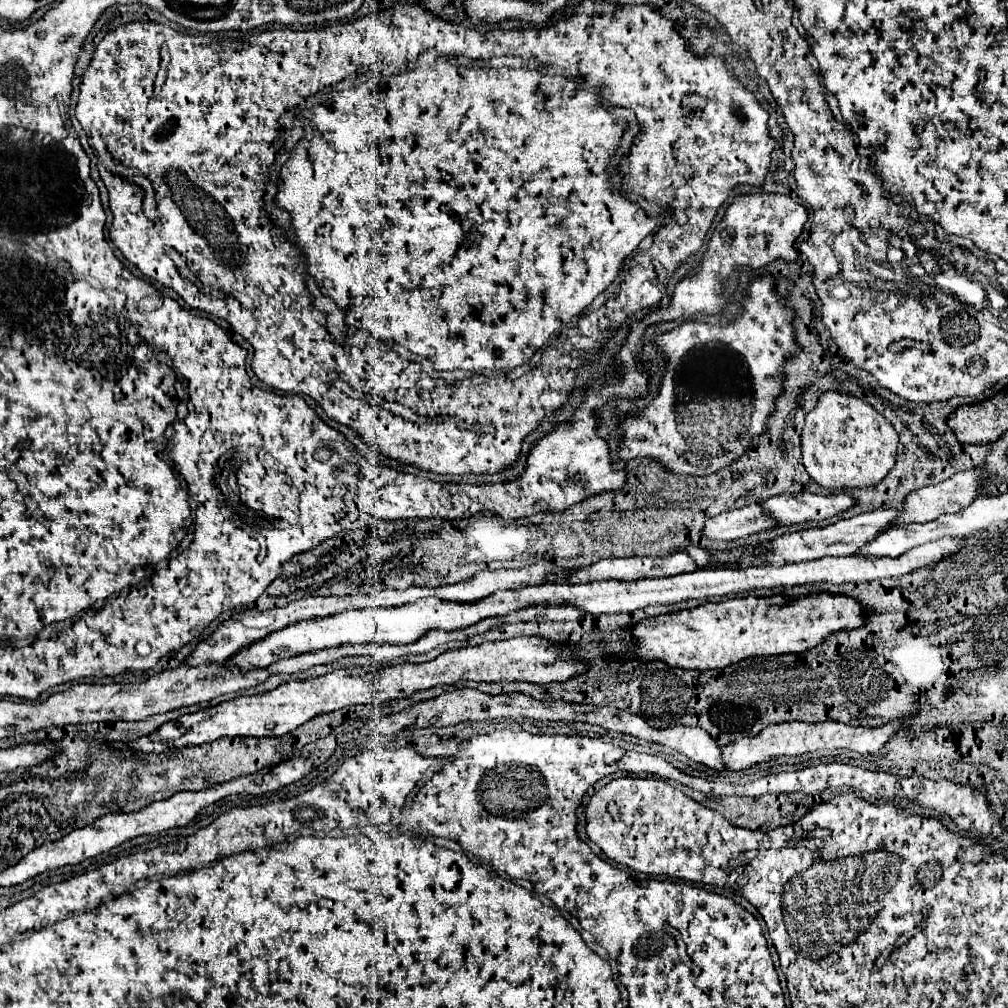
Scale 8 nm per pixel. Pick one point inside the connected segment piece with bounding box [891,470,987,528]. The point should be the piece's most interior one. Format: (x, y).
(923, 505)

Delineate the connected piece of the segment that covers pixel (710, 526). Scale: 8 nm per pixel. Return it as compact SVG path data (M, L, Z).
M749 504L739 510L729 510L713 516L705 522L703 534L711 540L739 540L753 532L769 530L777 526L771 518L761 512L759 504Z

